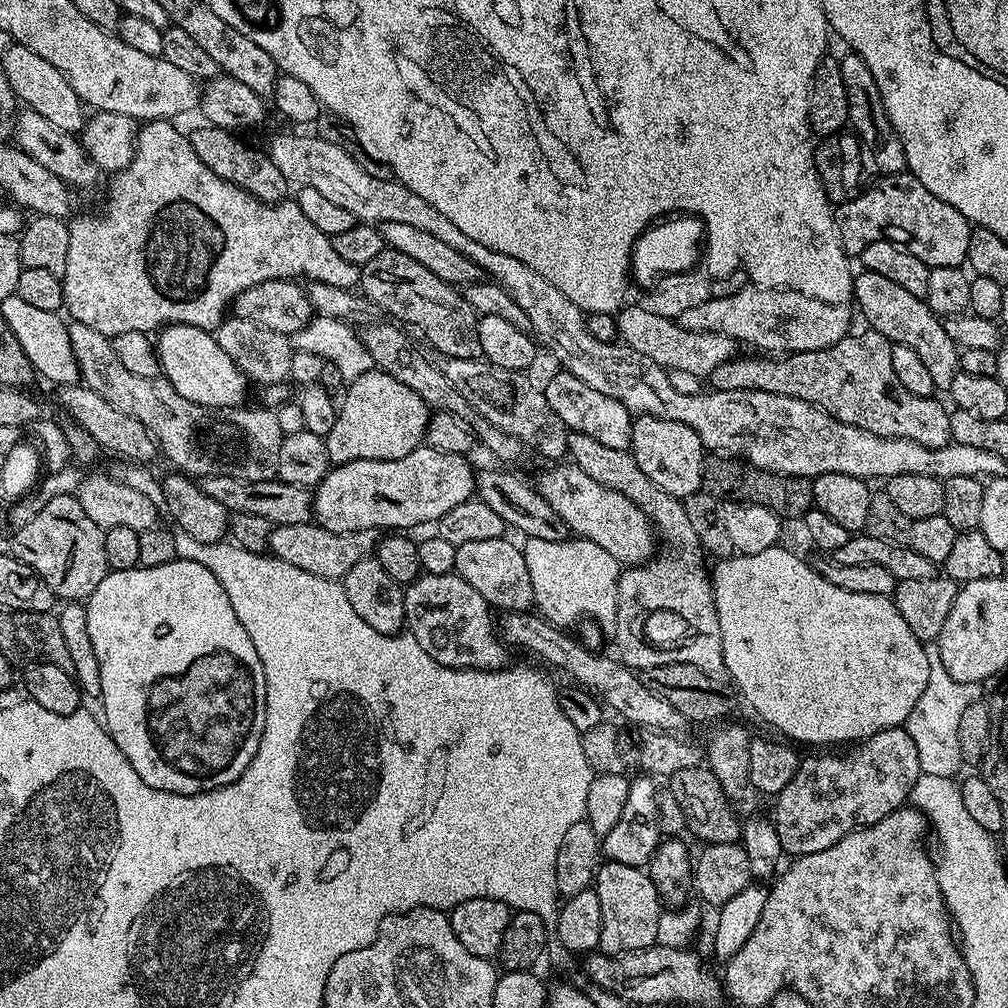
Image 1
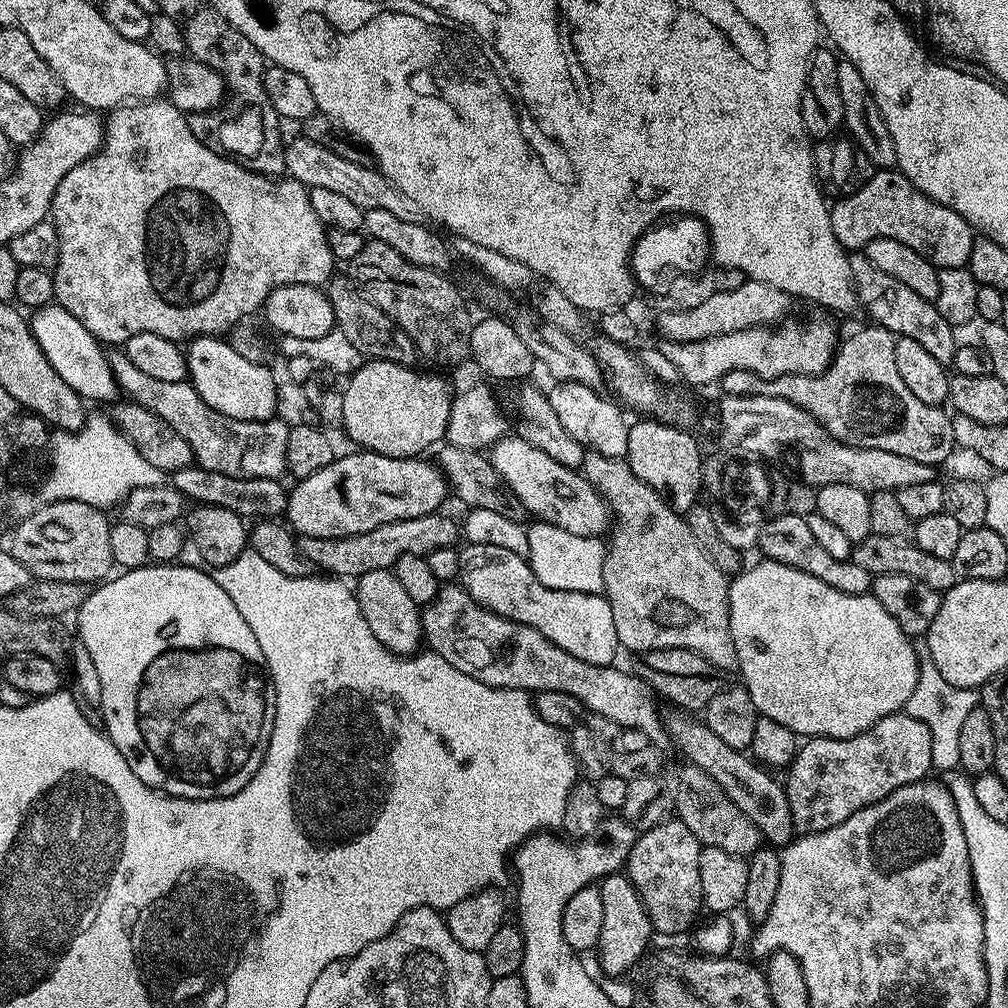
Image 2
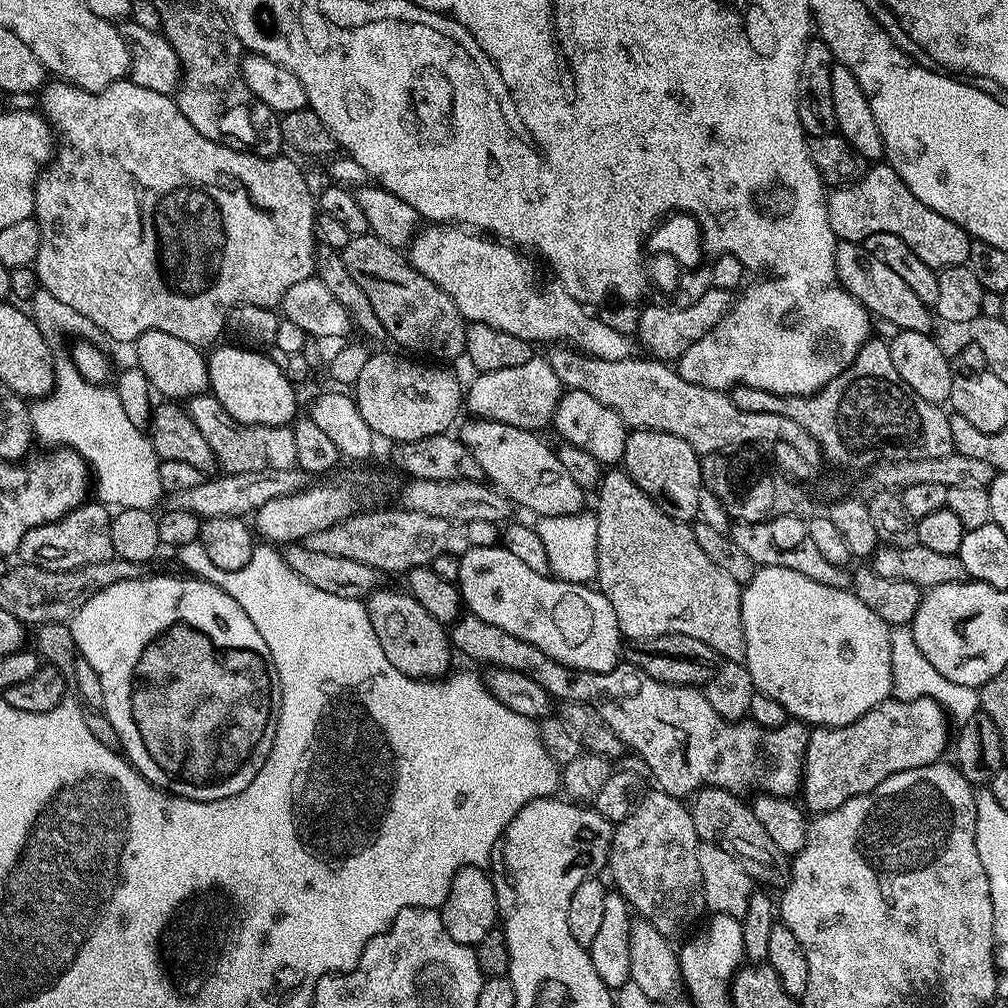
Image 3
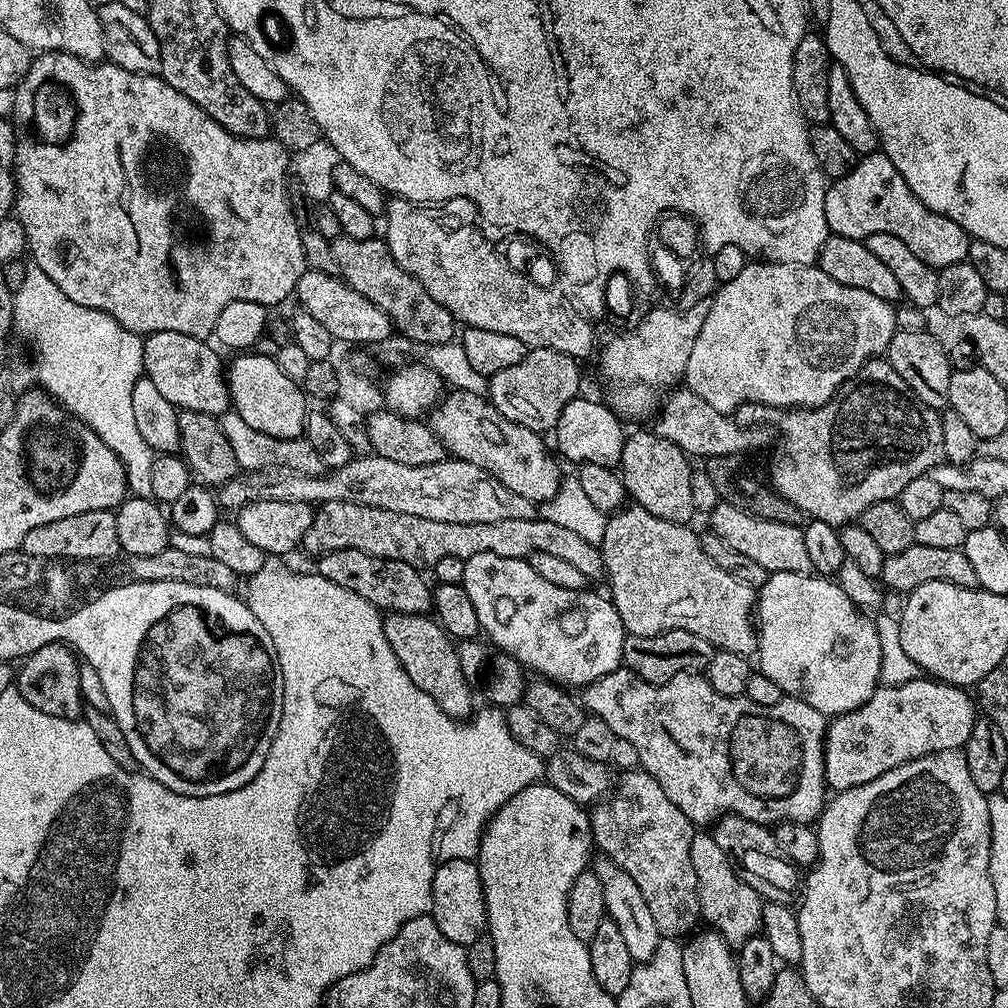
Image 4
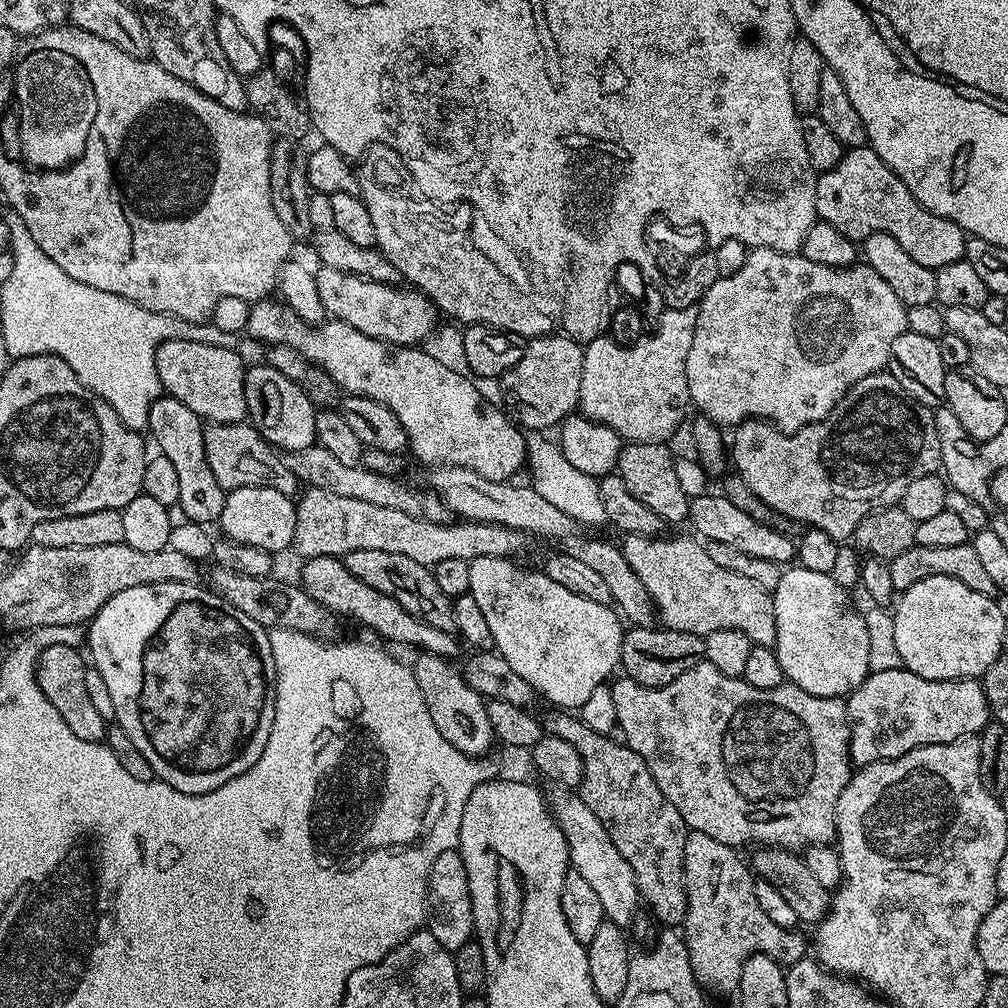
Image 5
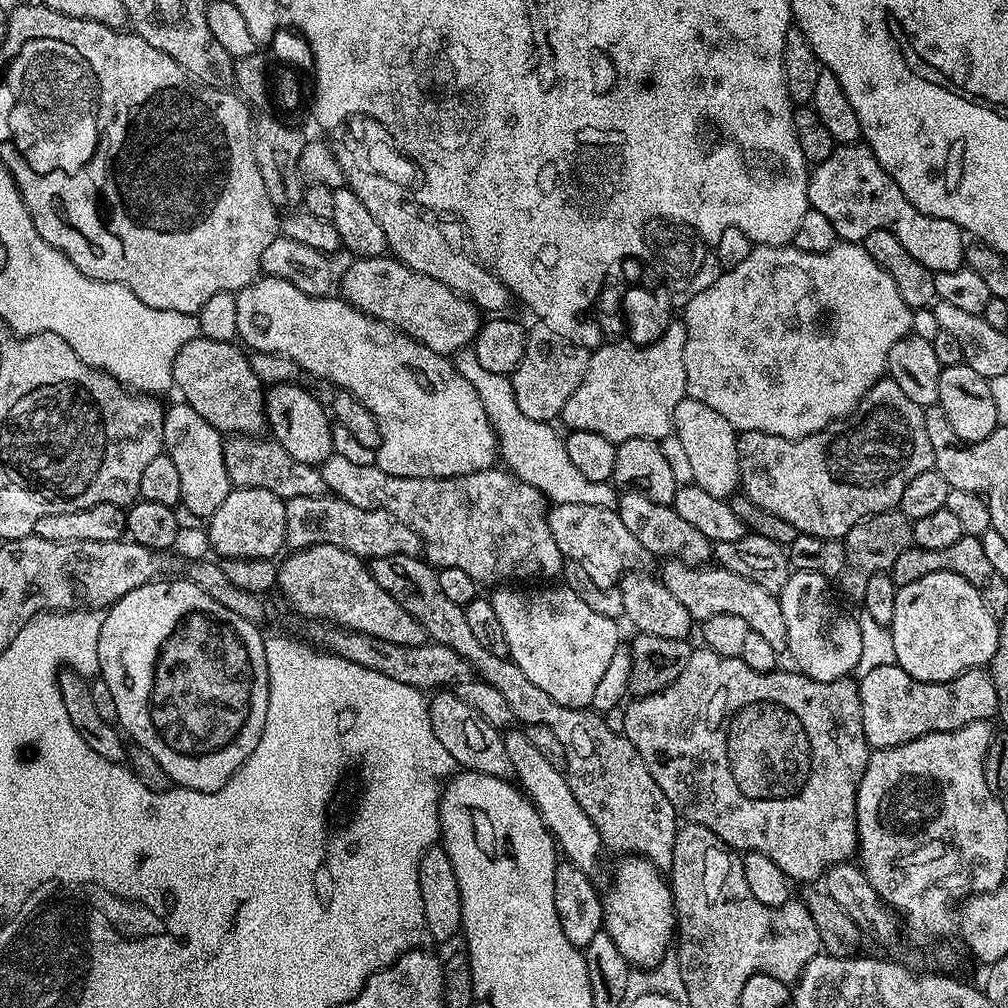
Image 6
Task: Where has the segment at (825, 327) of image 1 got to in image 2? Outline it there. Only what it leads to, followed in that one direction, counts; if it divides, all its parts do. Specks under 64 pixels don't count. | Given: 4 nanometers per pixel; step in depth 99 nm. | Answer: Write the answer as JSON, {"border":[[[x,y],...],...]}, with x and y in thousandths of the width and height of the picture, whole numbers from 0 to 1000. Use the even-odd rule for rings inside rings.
{"border":[[[739,277],[732,288],[709,290],[688,304],[688,308],[665,308],[652,313],[651,321],[655,324],[659,337],[668,337],[671,341],[692,339],[700,335],[712,335],[716,331],[728,331],[732,327],[752,325],[755,323],[769,323],[779,316],[778,313],[788,303],[787,295],[768,284],[760,284],[751,278]]]}

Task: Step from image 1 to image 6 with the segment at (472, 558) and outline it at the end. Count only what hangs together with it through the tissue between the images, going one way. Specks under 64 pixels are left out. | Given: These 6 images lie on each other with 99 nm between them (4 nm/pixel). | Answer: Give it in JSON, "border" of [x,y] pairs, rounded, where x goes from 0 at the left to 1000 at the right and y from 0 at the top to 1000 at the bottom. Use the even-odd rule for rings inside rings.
{"border":[[[496,581],[487,588],[498,625],[502,628],[504,651],[550,696],[566,702],[583,702],[605,653],[616,642],[615,619],[585,605],[569,585],[562,581],[523,587],[520,581]]]}

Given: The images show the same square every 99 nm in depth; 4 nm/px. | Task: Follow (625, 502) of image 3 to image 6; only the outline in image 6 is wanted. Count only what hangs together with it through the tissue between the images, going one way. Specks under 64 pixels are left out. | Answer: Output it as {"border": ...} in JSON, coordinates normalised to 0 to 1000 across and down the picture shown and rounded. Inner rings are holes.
{"border":[[[663,556],[660,559],[657,577],[677,601],[687,610],[688,616],[693,617],[708,609],[732,609],[740,617],[744,627],[756,629],[764,641],[774,649],[782,642],[780,629],[780,613],[776,609],[776,601],[771,588],[756,585],[752,577],[744,577],[744,573],[736,573],[736,569],[728,569],[723,563],[713,562],[688,562],[676,556]]]}

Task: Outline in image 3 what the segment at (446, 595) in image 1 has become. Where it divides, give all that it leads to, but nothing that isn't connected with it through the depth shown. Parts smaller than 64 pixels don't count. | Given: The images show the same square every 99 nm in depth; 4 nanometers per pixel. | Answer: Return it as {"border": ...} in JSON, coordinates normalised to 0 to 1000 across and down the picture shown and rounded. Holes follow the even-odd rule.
{"border":[[[467,609],[457,610],[447,620],[446,638],[455,650],[457,647],[458,650],[480,659],[479,661],[512,665],[522,673],[530,673],[530,677],[534,677],[534,681],[538,681],[538,685],[545,687],[553,695],[572,694],[589,700],[589,704],[597,708],[601,720],[605,720],[605,724],[613,728],[615,735],[626,745],[628,742],[639,753],[640,760],[651,773],[650,781],[663,790],[683,792],[695,782],[721,782],[723,786],[731,788],[737,787],[737,782],[747,782],[747,787],[750,788],[783,792],[789,791],[795,785],[803,727],[797,717],[783,716],[771,722],[758,722],[745,712],[723,716],[714,711],[712,704],[708,704],[704,696],[700,696],[693,682],[658,679],[622,657],[612,658],[603,667],[573,667],[538,649],[534,641],[526,641],[526,637],[518,637],[518,633],[510,633],[502,629],[502,625],[494,625],[494,621],[486,621],[486,617],[478,617],[478,613]]]}

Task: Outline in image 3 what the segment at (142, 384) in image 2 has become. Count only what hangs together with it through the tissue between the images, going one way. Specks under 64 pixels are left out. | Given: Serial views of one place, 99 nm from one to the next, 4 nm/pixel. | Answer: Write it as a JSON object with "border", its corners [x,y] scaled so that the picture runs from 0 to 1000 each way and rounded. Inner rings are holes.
{"border":[[[209,391],[191,393],[186,398],[187,414],[200,427],[204,438],[208,438],[208,446],[212,446],[215,461],[223,469],[259,468],[261,464],[268,466],[288,466],[294,463],[292,450],[292,431],[289,424],[260,423],[259,421],[241,421],[218,402],[216,395]]]}

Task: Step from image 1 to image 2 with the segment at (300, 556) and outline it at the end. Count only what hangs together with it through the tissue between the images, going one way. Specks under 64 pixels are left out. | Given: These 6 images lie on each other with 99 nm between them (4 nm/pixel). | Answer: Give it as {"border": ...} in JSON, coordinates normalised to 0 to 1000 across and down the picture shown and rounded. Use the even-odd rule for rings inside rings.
{"border":[[[428,508],[419,514],[396,516],[375,522],[363,530],[351,530],[343,534],[308,534],[297,533],[296,539],[300,550],[308,554],[308,558],[318,568],[328,569],[333,573],[355,573],[367,565],[389,563],[399,554],[399,550],[415,550],[424,552],[432,544],[449,543],[454,536],[454,520],[437,508]]]}

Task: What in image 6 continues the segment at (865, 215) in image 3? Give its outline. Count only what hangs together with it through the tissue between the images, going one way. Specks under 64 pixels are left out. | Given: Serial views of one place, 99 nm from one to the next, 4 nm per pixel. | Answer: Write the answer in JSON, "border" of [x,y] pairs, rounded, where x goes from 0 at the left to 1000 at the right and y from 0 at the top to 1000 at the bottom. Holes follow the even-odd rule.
{"border":[[[856,141],[831,145],[819,161],[805,168],[802,200],[805,206],[812,208],[812,212],[819,212],[834,239],[855,240],[863,228],[883,228],[883,232],[899,244],[899,249],[925,270],[957,265],[958,232],[955,228],[946,220],[938,220],[938,216],[920,214],[908,206],[899,192],[891,188],[891,181],[879,173],[871,157],[867,157]]]}

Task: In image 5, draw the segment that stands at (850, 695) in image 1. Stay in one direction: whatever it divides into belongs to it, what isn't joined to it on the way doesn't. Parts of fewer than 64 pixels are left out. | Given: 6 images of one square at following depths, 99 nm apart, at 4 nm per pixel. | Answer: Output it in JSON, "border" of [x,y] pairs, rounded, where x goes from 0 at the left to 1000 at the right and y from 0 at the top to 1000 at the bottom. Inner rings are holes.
{"border":[[[793,562],[775,566],[770,586],[766,588],[770,610],[770,638],[768,646],[778,666],[779,676],[805,690],[840,691],[861,672],[863,657],[863,632],[859,629],[859,617],[854,604],[845,600],[842,588],[819,569],[811,569]]]}

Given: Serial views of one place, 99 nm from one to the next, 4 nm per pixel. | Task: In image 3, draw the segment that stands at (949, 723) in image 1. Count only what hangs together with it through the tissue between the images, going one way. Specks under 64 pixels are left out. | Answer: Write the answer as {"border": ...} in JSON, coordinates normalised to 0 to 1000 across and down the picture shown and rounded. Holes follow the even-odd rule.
{"border":[[[890,619],[883,626],[883,661],[885,662],[885,690],[891,694],[910,694],[923,692],[937,701],[940,713],[951,720],[962,716],[966,708],[973,705],[972,684],[954,681],[950,677],[942,677],[936,669],[931,669],[915,645],[911,645],[911,637],[907,637],[907,629],[900,619]]]}

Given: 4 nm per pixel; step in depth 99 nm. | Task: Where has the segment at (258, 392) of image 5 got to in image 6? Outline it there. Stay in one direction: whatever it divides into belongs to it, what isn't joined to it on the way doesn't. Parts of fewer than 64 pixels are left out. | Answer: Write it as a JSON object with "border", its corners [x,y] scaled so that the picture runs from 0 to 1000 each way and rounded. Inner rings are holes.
{"border":[[[274,379],[269,382],[262,391],[262,411],[264,414],[264,425],[269,436],[281,442],[288,454],[296,454],[296,458],[320,462],[331,450],[329,446],[329,422],[327,409],[322,402],[312,399],[308,391],[294,379]]]}

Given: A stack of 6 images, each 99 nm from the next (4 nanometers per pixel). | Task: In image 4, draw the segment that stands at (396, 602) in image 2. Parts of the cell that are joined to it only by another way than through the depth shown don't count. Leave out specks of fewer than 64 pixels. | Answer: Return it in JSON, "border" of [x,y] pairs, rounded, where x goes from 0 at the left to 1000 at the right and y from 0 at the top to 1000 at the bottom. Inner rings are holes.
{"border":[[[390,607],[381,611],[381,633],[387,637],[387,645],[391,645],[407,677],[411,677],[415,685],[427,688],[427,692],[435,696],[443,710],[456,716],[469,709],[470,688],[462,677],[462,669],[458,669],[458,657],[454,657],[452,639],[432,614],[423,609],[412,611]]]}

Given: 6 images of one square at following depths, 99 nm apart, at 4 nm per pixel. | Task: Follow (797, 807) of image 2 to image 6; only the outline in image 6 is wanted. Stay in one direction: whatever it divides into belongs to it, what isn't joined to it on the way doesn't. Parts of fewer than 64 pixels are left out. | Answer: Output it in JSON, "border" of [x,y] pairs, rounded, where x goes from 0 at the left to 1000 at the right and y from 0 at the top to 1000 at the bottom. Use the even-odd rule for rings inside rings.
{"border":[[[876,659],[871,661],[871,665],[863,665],[863,669],[852,672],[851,678],[855,724],[859,728],[861,741],[865,744],[895,740],[912,730],[918,730],[924,726],[950,724],[962,716],[983,715],[990,704],[990,685],[986,685],[986,673],[979,662],[963,663],[938,677],[917,679],[914,675],[903,673],[903,669],[899,669],[899,665],[895,665],[889,659]]]}

